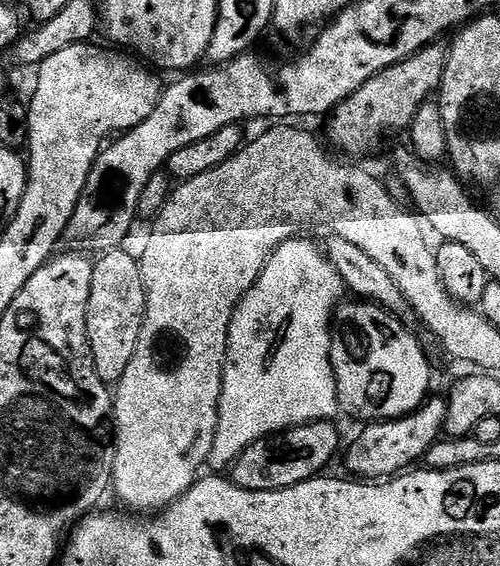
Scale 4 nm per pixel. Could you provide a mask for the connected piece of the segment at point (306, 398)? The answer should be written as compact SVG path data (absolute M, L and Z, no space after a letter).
M303 236L291 238L288 242L283 242L273 252L273 256L265 264L261 276L249 288L249 292L243 298L242 304L235 309L233 320L229 324L229 336L227 337L227 361L223 364L223 387L221 388L221 400L219 401L219 419L217 420L217 432L213 440L213 448L209 459L212 471L223 472L230 467L245 448L252 446L257 440L269 438L276 434L284 433L292 426L304 426L306 422L326 422L334 419L340 413L339 393L335 387L335 373L331 363L331 332L333 319L337 307L344 301L345 287L337 268L332 266L330 258L322 249L319 250L311 242L306 242Z

